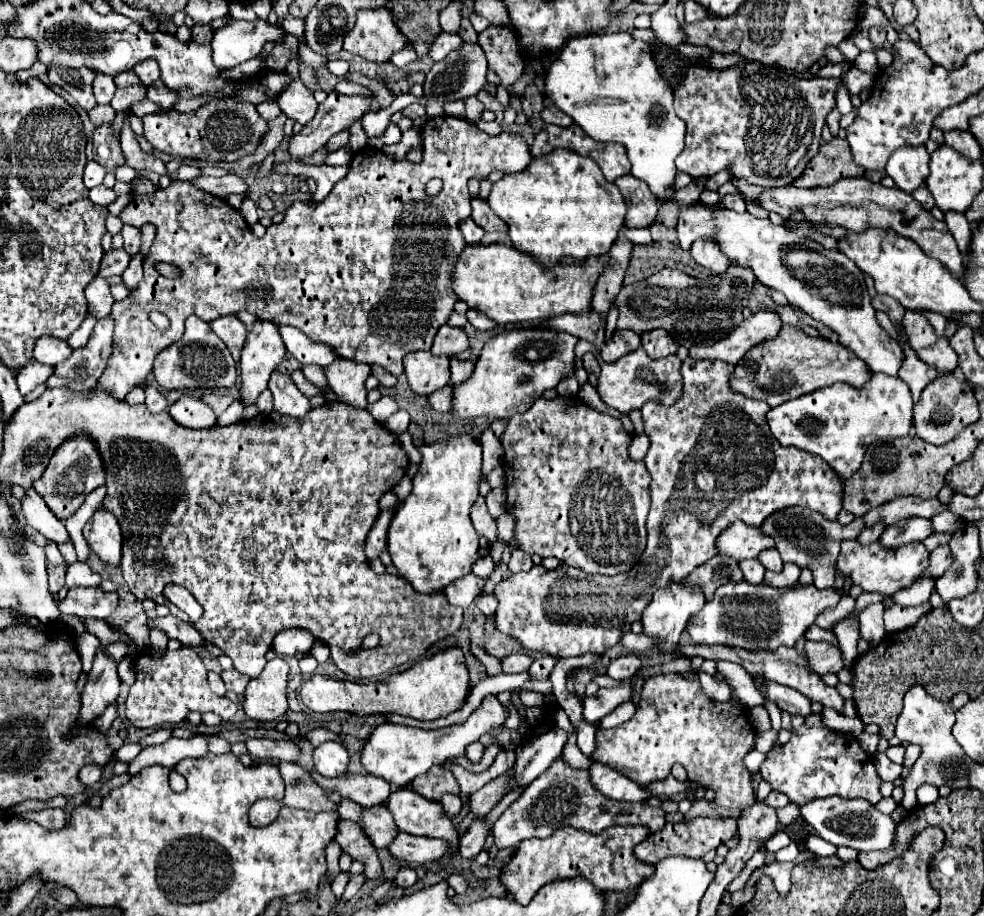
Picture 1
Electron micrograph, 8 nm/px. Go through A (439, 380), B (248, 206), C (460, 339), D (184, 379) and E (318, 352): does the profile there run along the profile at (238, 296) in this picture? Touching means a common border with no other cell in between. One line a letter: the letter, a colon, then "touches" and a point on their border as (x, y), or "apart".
A: touches (407, 354)
B: touches (243, 218)
C: touches (435, 335)
D: touches (178, 339)
E: touches (309, 337)

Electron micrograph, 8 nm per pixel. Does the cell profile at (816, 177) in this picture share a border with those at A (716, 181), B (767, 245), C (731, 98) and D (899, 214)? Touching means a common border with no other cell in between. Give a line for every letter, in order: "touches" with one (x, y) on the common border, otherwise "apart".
A: apart
B: apart
C: touches (807, 164)
D: touches (836, 183)

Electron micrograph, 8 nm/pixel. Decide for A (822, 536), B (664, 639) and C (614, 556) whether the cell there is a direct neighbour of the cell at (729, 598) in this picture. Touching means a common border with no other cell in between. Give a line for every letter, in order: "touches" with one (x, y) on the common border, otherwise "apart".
A: touches (822, 588)
B: touches (697, 612)
C: apart

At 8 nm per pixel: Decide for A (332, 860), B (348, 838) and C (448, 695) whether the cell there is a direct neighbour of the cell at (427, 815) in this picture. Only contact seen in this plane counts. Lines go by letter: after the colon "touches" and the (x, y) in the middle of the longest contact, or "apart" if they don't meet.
A: apart
B: apart
C: apart

